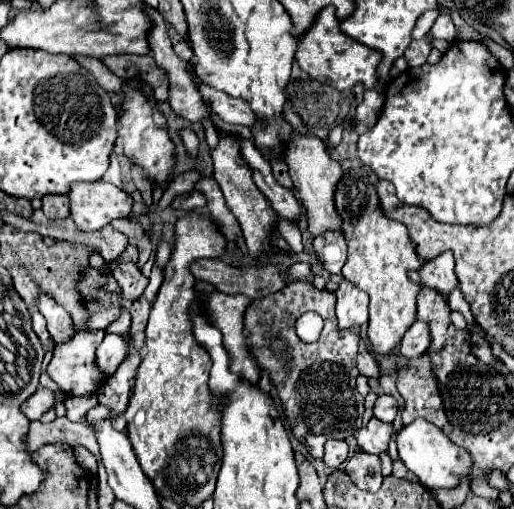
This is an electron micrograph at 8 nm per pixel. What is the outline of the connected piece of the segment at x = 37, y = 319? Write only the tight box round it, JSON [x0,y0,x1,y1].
[31,312,49,342]

